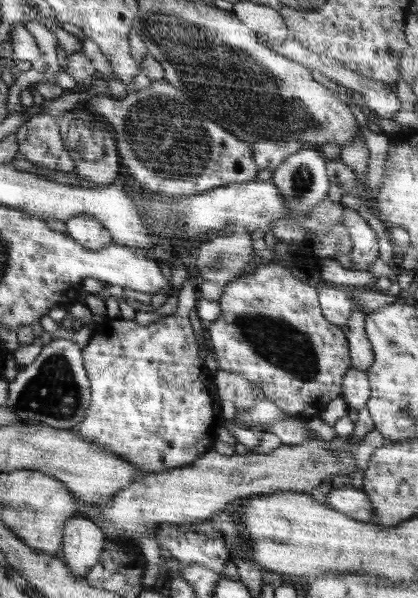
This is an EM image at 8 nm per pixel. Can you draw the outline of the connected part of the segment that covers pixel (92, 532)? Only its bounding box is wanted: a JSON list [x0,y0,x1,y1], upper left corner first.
[58,515,107,578]

